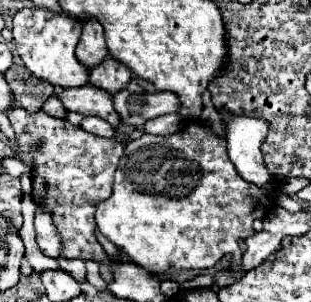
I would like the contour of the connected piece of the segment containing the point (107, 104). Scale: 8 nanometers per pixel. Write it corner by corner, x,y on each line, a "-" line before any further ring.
83,85
83,87
75,87
75,89
65,89
59,95
59,99
67,111
101,117
101,119
109,121
113,127
119,125
119,115
115,115
113,99
111,99
111,95
107,95
107,91
99,91
97,87

